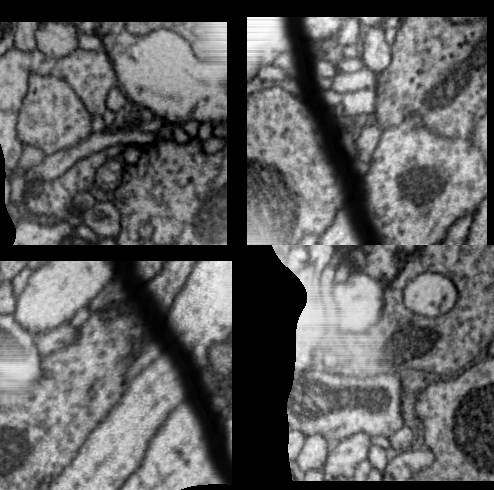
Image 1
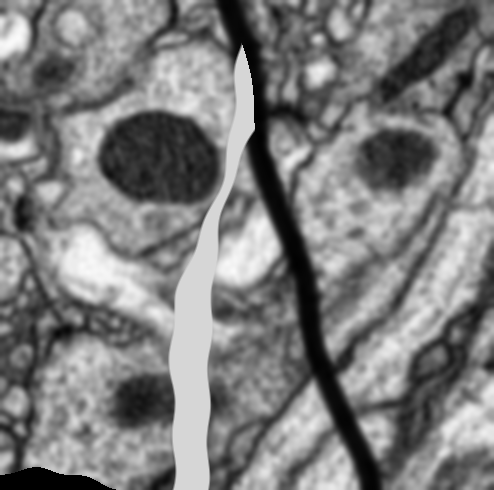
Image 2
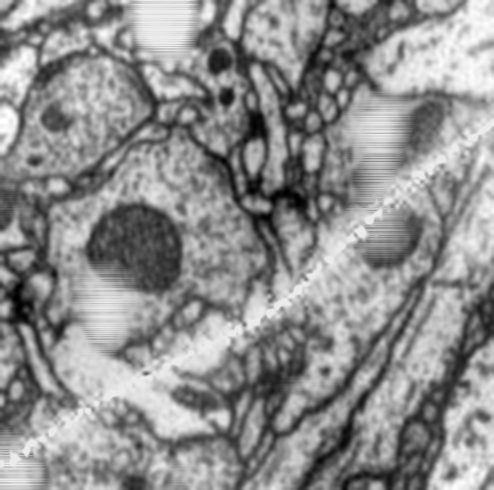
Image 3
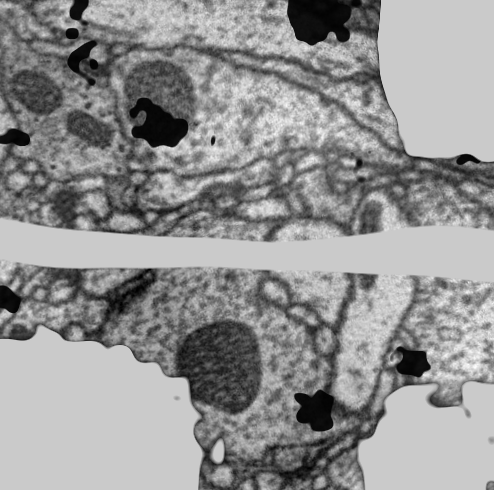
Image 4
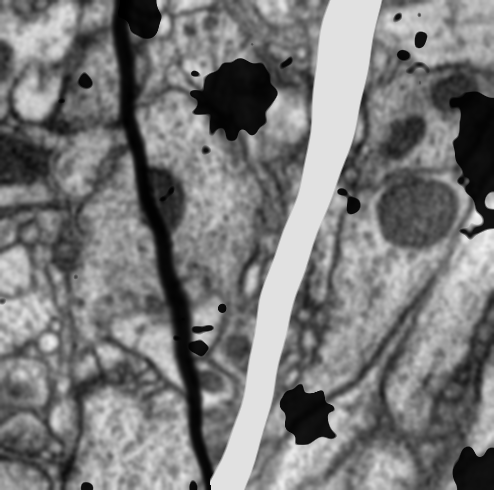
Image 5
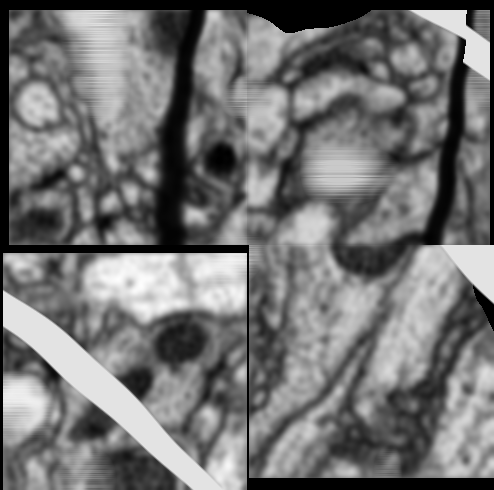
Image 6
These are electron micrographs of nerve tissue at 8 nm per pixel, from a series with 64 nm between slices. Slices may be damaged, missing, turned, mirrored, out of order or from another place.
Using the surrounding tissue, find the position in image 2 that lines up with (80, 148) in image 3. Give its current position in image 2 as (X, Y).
(96, 59)

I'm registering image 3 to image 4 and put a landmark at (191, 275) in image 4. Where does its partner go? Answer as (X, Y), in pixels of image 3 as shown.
(228, 243)

